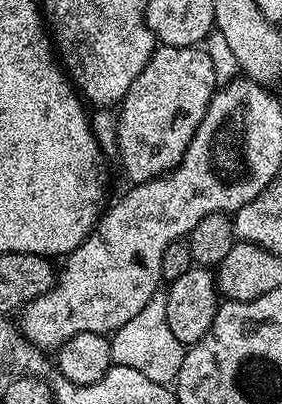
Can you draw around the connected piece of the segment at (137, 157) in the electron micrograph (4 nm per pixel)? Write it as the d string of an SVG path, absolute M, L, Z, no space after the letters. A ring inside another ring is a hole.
M160 45L156 48L151 54L151 59L145 64L145 68L141 68L141 76L133 80L129 92L117 110L115 123L117 159L119 158L124 172L127 173L128 183L148 182L154 178L162 178L164 174L174 170L175 165L185 156L216 89L213 60L209 60L206 49L202 45Z

